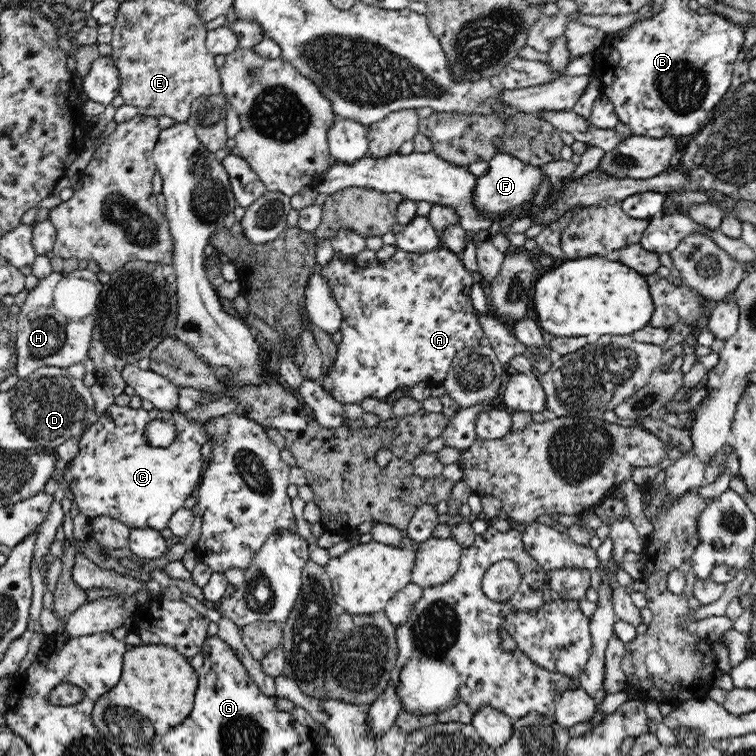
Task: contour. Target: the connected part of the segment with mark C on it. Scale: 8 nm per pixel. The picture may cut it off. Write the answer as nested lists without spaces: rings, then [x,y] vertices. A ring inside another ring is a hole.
[[[115,403],[101,413],[97,422],[90,426],[79,440],[78,455],[64,470],[63,478],[72,491],[75,504],[89,518],[105,514],[134,528],[154,528],[162,531],[169,526],[170,517],[184,506],[189,496],[196,495],[196,490],[202,480],[207,465],[202,459],[202,446],[209,439],[206,421],[188,419],[184,411],[177,409],[173,412],[158,410],[134,410],[128,405],[117,406]],[[152,420],[173,421],[176,425],[176,439],[166,447],[151,448],[146,443],[145,429]]]

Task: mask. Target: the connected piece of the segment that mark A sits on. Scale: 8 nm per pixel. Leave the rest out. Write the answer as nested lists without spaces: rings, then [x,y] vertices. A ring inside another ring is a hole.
[[[440,246],[422,253],[397,249],[389,260],[375,260],[363,268],[356,266],[354,259],[343,262],[336,256],[321,268],[321,273],[330,283],[343,312],[343,321],[340,328],[342,339],[336,348],[336,358],[318,384],[342,406],[360,405],[368,398],[384,400],[392,392],[411,388],[416,382],[427,382],[430,386],[441,384],[451,369],[454,357],[465,348],[476,349],[485,336],[478,312],[472,307],[470,293],[465,294],[462,289],[464,286],[472,288],[478,276],[464,267],[461,255],[447,247]]]

